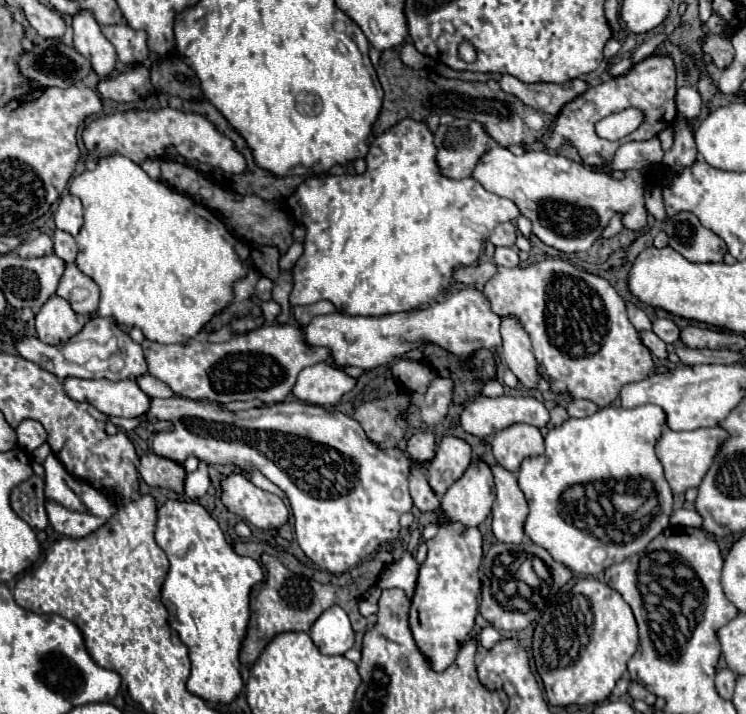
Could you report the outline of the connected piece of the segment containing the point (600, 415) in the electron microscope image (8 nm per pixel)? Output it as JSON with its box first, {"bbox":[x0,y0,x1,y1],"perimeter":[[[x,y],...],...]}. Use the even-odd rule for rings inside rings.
{"bbox":[517,405,673,575],"perimeter":[[[639,405],[635,409],[605,407],[591,417],[569,419],[563,425],[553,427],[545,437],[545,453],[541,457],[525,459],[517,473],[519,487],[529,503],[525,521],[527,537],[535,545],[547,549],[555,561],[579,575],[599,575],[609,561],[621,563],[643,551],[669,525],[673,513],[673,493],[655,453],[665,423],[667,417],[659,405]],[[625,477],[637,481],[647,479],[653,483],[659,495],[657,517],[637,521],[633,527],[629,523],[633,519],[627,519],[613,507],[611,511],[605,511],[607,505],[601,503],[605,495],[595,485],[609,485],[607,479],[619,481]],[[597,527],[605,533],[595,533]],[[597,549],[605,551],[603,561],[593,559],[593,551]]]}

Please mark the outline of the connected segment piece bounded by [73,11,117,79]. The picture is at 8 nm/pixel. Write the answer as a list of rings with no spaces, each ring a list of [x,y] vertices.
[[[81,11],[73,17],[73,31],[73,45],[81,55],[85,55],[91,61],[93,71],[101,79],[111,77],[117,63],[115,47],[101,33],[99,23],[93,19],[89,11]]]

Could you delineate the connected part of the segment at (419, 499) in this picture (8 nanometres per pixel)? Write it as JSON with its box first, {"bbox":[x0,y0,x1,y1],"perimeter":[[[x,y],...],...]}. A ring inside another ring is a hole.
{"bbox":[409,467,439,513],"perimeter":[[[421,467],[413,469],[413,473],[409,477],[409,489],[411,489],[413,503],[421,513],[437,513],[439,497],[431,491],[431,487],[425,479],[425,471]]]}

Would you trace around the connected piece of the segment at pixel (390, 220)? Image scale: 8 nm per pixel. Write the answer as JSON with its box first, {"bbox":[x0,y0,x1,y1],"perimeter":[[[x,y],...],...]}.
{"bbox":[285,121,519,317],"perimeter":[[[399,121],[399,125],[393,125],[391,129],[387,129],[387,133],[375,137],[375,141],[371,143],[371,149],[365,157],[367,161],[367,171],[363,175],[325,175],[325,177],[311,177],[305,179],[293,195],[289,195],[285,199],[285,207],[287,211],[293,215],[293,219],[297,223],[303,221],[305,229],[307,229],[307,237],[305,237],[305,251],[303,251],[303,259],[299,259],[295,263],[295,267],[291,269],[293,275],[293,291],[289,295],[291,305],[311,305],[317,303],[321,299],[331,301],[339,313],[347,313],[347,315],[365,315],[365,317],[377,317],[377,315],[387,315],[387,313],[399,313],[399,311],[407,311],[407,309],[415,309],[415,307],[429,307],[435,297],[445,289],[447,281],[451,279],[451,273],[455,269],[453,259],[479,259],[481,251],[483,251],[483,243],[489,239],[491,231],[499,225],[499,223],[507,223],[507,221],[515,221],[519,217],[519,209],[515,207],[513,201],[503,199],[487,189],[483,189],[473,177],[467,177],[463,181],[455,181],[449,177],[443,177],[443,173],[439,173],[435,155],[435,143],[433,143],[433,131],[427,127],[425,121]]]}

